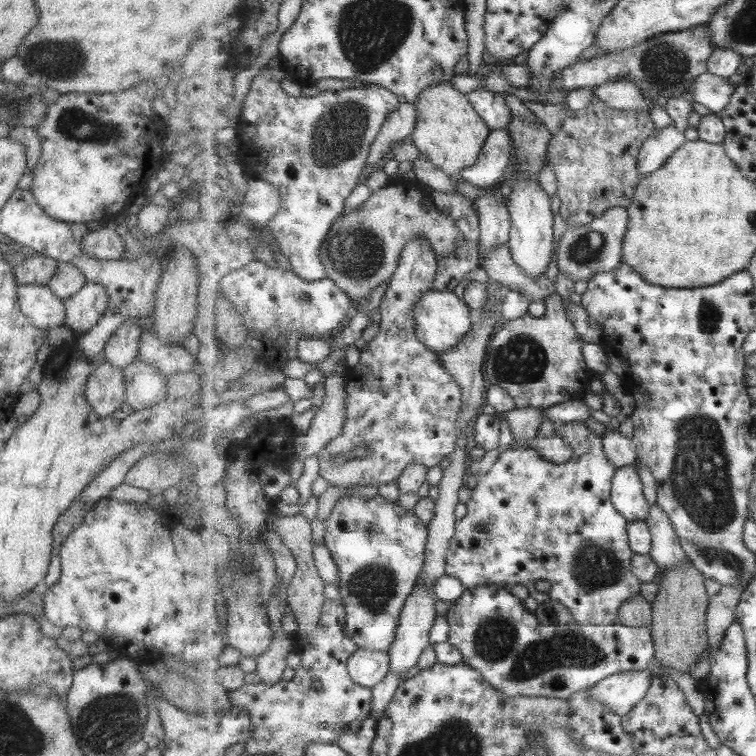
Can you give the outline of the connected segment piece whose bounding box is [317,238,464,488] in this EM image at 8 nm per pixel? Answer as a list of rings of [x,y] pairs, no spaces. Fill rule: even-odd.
[[[426,238],[412,240],[405,246],[399,266],[388,282],[388,287],[380,302],[381,321],[379,331],[360,352],[360,359],[353,367],[353,376],[346,377],[346,415],[343,423],[343,436],[331,440],[322,452],[319,452],[320,476],[332,486],[357,487],[389,485],[403,475],[411,465],[423,465],[429,470],[449,459],[457,449],[459,437],[458,422],[463,408],[463,389],[455,377],[445,368],[440,353],[426,345],[416,331],[416,304],[424,294],[434,289],[438,278],[439,260],[431,243]],[[361,446],[367,449],[366,457],[355,457],[345,465],[337,465],[335,457],[343,452],[357,450]]]

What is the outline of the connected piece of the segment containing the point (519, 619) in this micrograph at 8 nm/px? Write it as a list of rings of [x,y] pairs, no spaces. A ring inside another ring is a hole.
[[[487,585],[485,587],[477,587],[473,590],[466,590],[457,602],[451,604],[445,617],[450,627],[449,642],[453,643],[463,653],[464,663],[476,668],[484,676],[484,679],[488,681],[488,684],[492,684],[507,696],[546,696],[568,700],[572,694],[580,690],[588,690],[588,688],[594,687],[599,683],[600,680],[613,674],[631,672],[633,670],[647,670],[653,660],[656,660],[656,643],[652,637],[652,629],[647,626],[645,628],[630,627],[629,625],[623,625],[621,622],[611,625],[580,625],[577,622],[569,623],[567,626],[544,625],[540,623],[535,612],[530,613],[523,605],[523,601],[513,596],[505,587],[498,589],[494,585]]]

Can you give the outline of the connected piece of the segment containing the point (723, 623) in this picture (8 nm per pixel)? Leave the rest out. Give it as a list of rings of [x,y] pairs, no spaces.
[[[724,586],[710,599],[708,610],[708,646],[721,650],[728,628],[736,620],[736,610],[745,587]]]

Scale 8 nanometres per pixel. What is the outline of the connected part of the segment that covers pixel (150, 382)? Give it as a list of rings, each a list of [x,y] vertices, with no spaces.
[[[134,360],[122,368],[126,386],[126,403],[133,411],[143,410],[166,397],[166,377],[154,366]]]

